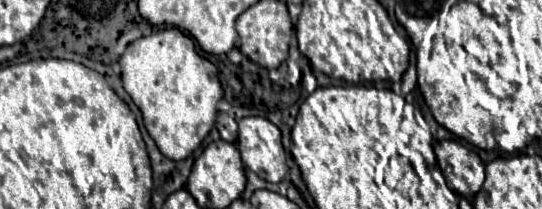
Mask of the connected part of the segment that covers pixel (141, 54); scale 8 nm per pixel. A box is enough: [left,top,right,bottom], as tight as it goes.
[120,29,222,159]

